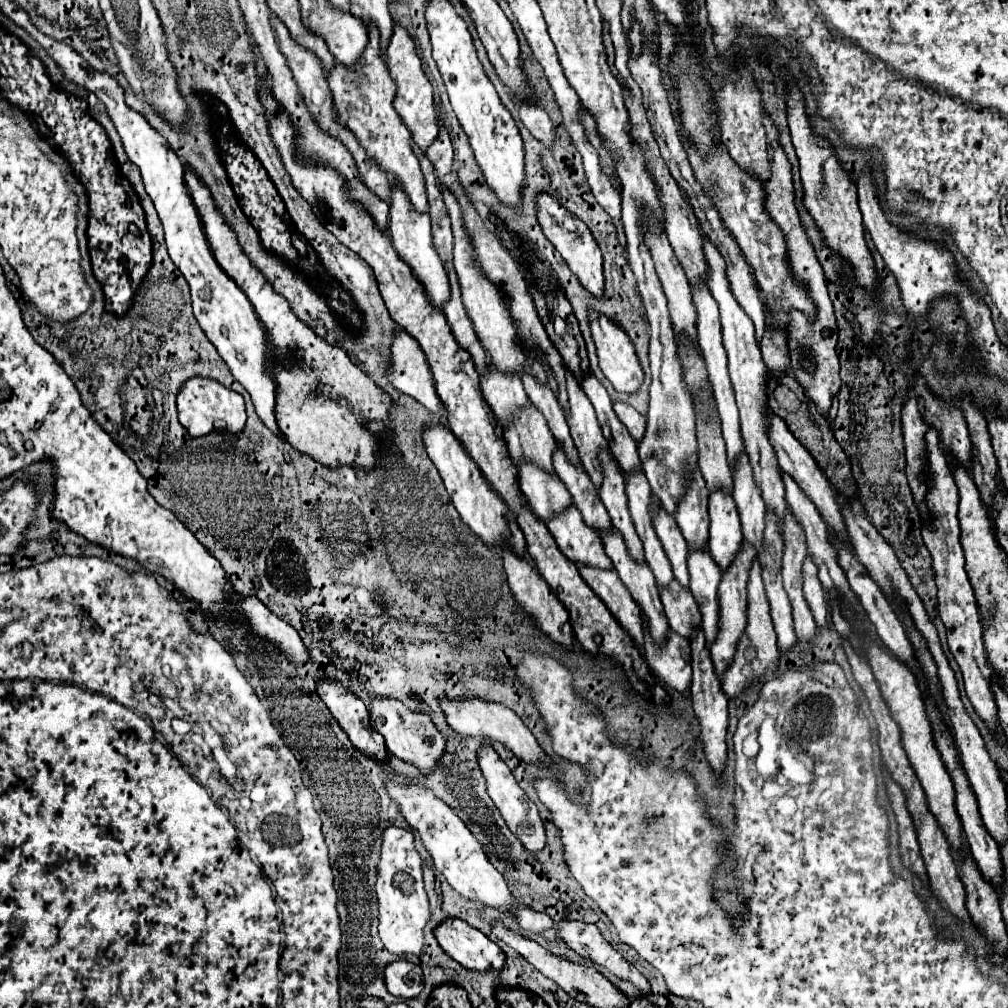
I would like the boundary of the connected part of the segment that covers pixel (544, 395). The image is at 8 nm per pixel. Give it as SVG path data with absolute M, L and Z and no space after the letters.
M522 371L522 383L524 383L524 391L526 391L528 399L544 413L554 439L558 439L562 443L568 459L572 463L576 463L576 465L582 465L580 459L578 459L578 451L574 447L574 441L570 439L566 417L564 417L564 413L562 413L556 397L554 397L554 393L550 391L550 387L538 383L534 379L534 375L532 373L526 373L526 371Z

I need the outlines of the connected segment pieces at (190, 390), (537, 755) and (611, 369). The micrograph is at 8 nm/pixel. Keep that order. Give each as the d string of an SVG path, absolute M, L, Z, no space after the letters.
M190 377L180 387L176 403L178 403L178 419L188 429L188 433L192 437L208 435L212 429L226 429L230 433L238 433L238 431L242 431L242 427L246 423L246 411L244 411L242 395L220 385L214 379Z
M472 695L460 697L460 699L440 697L438 703L440 703L440 707L446 715L446 723L456 733L460 733L460 735L478 735L478 737L484 737L484 739L498 741L498 743L506 745L518 759L524 759L524 761L546 761L546 755L542 753L542 749L536 743L534 735L530 733L530 729L522 723L522 719L512 709L508 709L500 703L484 701L480 697L472 697Z
M594 309L588 311L588 321L590 321L590 331L592 331L592 337L594 337L594 343L598 349L600 369L606 375L606 379L614 385L616 391L622 391L622 393L638 391L638 387L644 381L644 373L642 373L642 367L634 353L634 345L632 345L630 337L626 335L626 331L620 325L616 325L612 319L608 319L606 315L598 315Z

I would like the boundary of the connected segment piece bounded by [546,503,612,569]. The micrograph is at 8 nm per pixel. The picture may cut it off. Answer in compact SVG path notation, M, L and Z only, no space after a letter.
M574 503L562 513L552 515L550 523L546 525L554 535L560 551L570 561L580 561L590 567L612 569L610 557L604 553L600 535L582 521L582 515L574 507Z

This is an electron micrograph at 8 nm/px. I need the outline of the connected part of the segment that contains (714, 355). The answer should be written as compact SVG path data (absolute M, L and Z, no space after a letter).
M706 285L692 289L692 295L694 295L694 307L698 311L698 321L696 321L696 325L698 325L698 343L700 343L702 357L704 357L706 369L708 369L708 377L710 377L710 383L712 383L712 391L714 391L714 399L716 399L716 405L718 405L718 413L720 413L720 419L722 419L722 435L724 435L724 441L726 441L726 447L728 447L728 459L730 459L730 463L734 463L744 445L742 445L742 437L740 437L738 407L734 403L734 387L732 387L730 377L728 377L726 349L722 345L722 329L720 329L720 319L718 319L718 303L714 301L714 297L706 289Z

